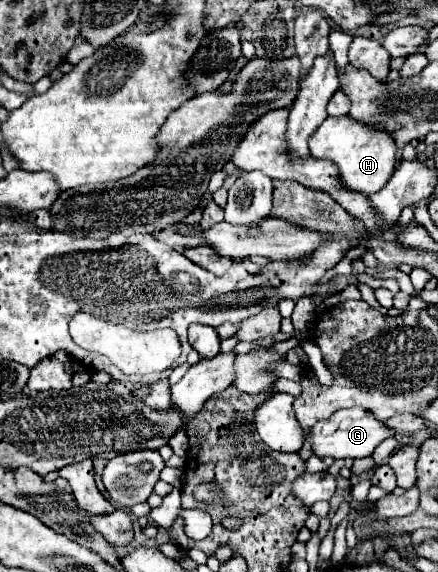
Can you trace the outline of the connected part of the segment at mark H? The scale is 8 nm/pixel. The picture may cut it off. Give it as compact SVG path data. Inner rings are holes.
M348 115L326 117L324 123L310 135L308 147L314 159L334 161L340 171L342 185L354 193L370 195L380 191L396 169L394 139L390 139L390 135L382 135L380 131L370 131L370 127L362 127L362 123L354 123Z

